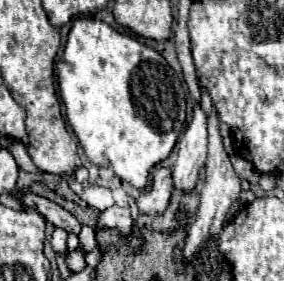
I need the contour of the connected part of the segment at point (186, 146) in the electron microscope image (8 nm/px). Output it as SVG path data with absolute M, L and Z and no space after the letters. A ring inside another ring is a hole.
M200 104L194 106L194 118L188 124L184 138L178 142L178 158L172 166L172 178L174 188L182 194L188 194L194 190L198 182L200 168L206 162L206 144L208 144L208 132L206 132L206 114L200 108Z

